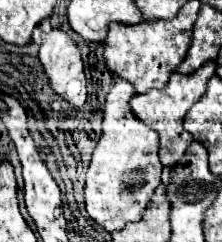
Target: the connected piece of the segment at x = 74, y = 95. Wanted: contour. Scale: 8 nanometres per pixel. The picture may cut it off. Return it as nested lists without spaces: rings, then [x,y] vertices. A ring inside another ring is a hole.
[[[52,30],[42,38],[38,58],[44,66],[48,86],[74,110],[86,104],[86,76],[80,48],[62,30]]]

